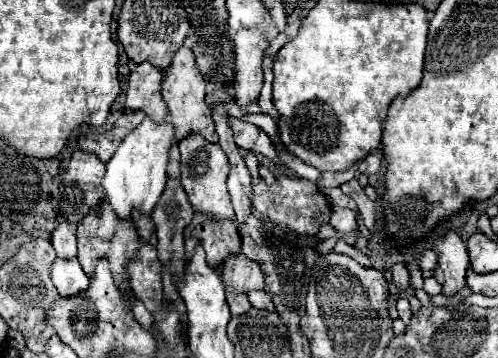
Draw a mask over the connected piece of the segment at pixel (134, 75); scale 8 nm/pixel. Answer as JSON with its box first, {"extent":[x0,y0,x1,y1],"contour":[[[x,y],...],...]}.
{"extent":[124,62,168,122],"contour":[[[148,62],[136,64],[128,78],[128,92],[124,106],[128,110],[142,110],[156,122],[164,122],[168,116],[168,108],[160,94],[160,80],[162,72],[156,70],[156,66]]]}

